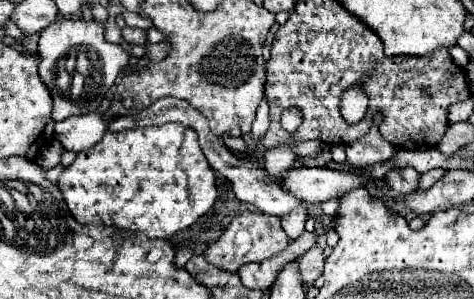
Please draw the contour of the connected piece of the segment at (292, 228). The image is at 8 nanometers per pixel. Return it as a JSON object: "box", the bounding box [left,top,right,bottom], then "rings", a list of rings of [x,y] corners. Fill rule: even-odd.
{"box":[281,206,309,240],"rings":[[[299,206],[297,210],[291,210],[289,214],[281,216],[281,226],[283,226],[283,230],[287,232],[287,236],[289,236],[291,240],[299,238],[299,236],[305,232],[305,220],[307,220],[307,214],[309,214],[307,208]]]}

